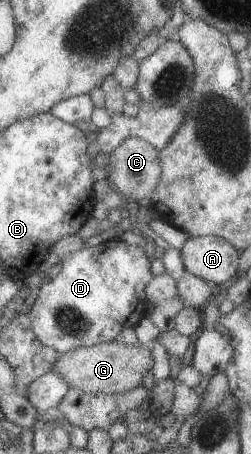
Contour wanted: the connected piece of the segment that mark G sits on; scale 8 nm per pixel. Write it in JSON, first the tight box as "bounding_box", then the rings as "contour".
{"bounding_box":[51,340,154,393],"contour":[[[111,340],[61,354],[51,371],[65,376],[67,384],[81,392],[128,393],[142,385],[145,372],[153,370],[154,360],[151,351],[150,345],[145,346],[139,343],[129,346],[129,344]]]}

